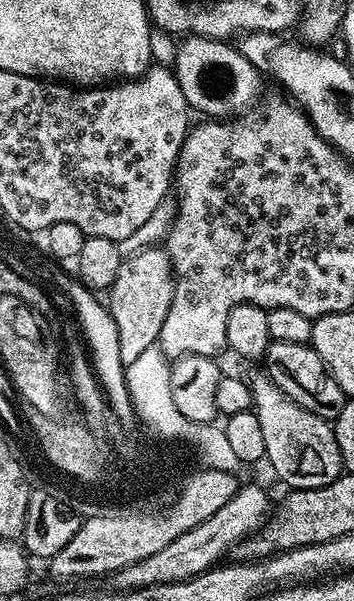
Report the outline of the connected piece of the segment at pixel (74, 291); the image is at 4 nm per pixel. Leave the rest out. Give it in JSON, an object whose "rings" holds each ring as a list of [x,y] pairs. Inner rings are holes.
{"rings":[[[62,268],[57,275],[54,275],[50,282],[54,288],[64,288],[71,297],[75,299],[77,307],[79,307],[79,315],[76,320],[83,332],[83,338],[86,343],[88,355],[92,362],[93,370],[97,376],[100,386],[107,398],[109,407],[115,413],[115,417],[119,420],[123,432],[134,427],[138,422],[133,409],[133,403],[130,401],[129,390],[126,387],[125,366],[122,357],[119,355],[119,333],[115,326],[114,318],[111,317],[108,306],[100,299],[90,288],[85,286],[78,278],[72,277]]]}

